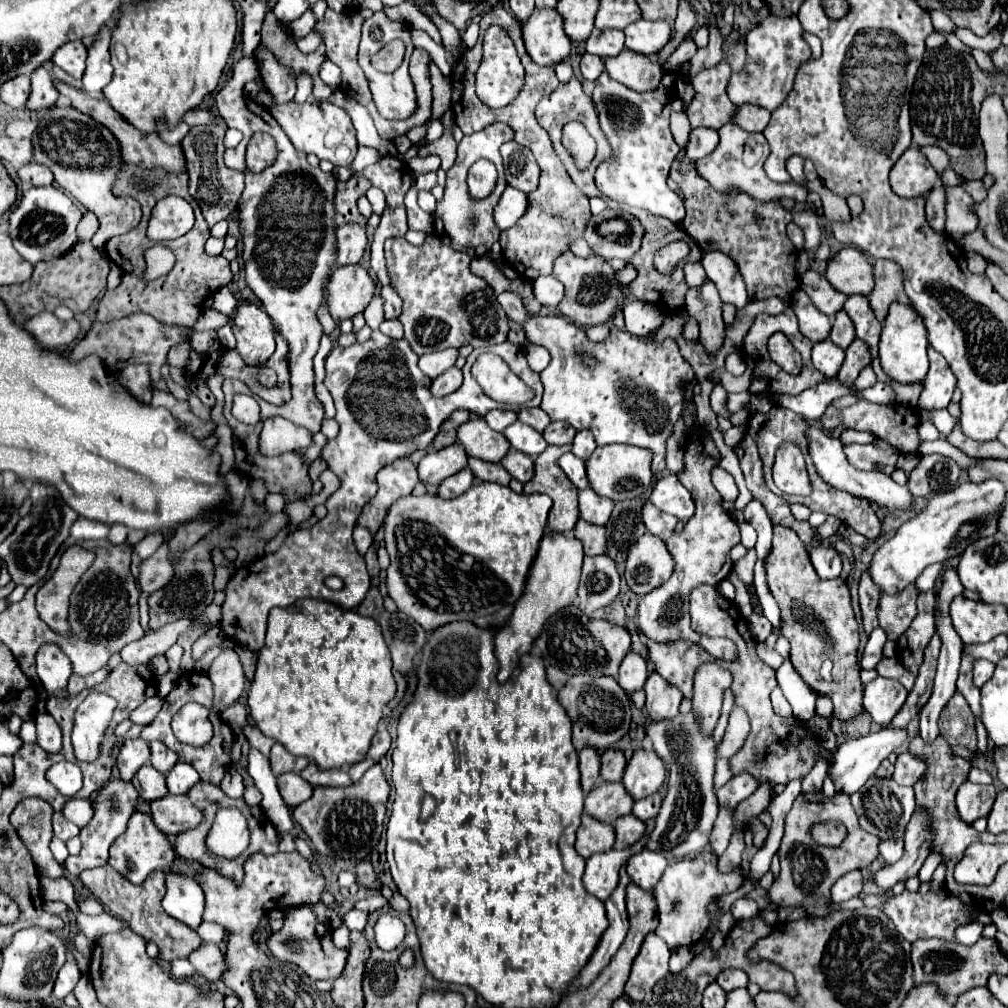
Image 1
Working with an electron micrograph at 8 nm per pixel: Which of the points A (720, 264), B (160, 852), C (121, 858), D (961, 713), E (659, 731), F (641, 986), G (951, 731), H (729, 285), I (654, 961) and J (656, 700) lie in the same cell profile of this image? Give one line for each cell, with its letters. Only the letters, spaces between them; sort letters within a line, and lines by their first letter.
A H
B C
D G
E
F I
J

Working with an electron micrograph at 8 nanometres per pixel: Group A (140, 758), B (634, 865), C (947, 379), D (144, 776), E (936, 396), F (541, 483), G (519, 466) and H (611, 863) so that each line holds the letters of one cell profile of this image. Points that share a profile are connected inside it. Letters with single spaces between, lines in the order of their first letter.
A
B
C E
D
F
G
H

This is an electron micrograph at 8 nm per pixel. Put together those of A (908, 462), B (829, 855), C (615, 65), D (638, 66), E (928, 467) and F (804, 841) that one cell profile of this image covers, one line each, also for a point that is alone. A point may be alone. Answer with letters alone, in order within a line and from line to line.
A
B F
C D
E

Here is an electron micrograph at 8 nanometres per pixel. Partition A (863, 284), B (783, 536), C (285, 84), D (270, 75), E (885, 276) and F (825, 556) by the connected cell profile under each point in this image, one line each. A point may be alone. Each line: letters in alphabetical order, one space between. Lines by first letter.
A
B
C D
E
F

